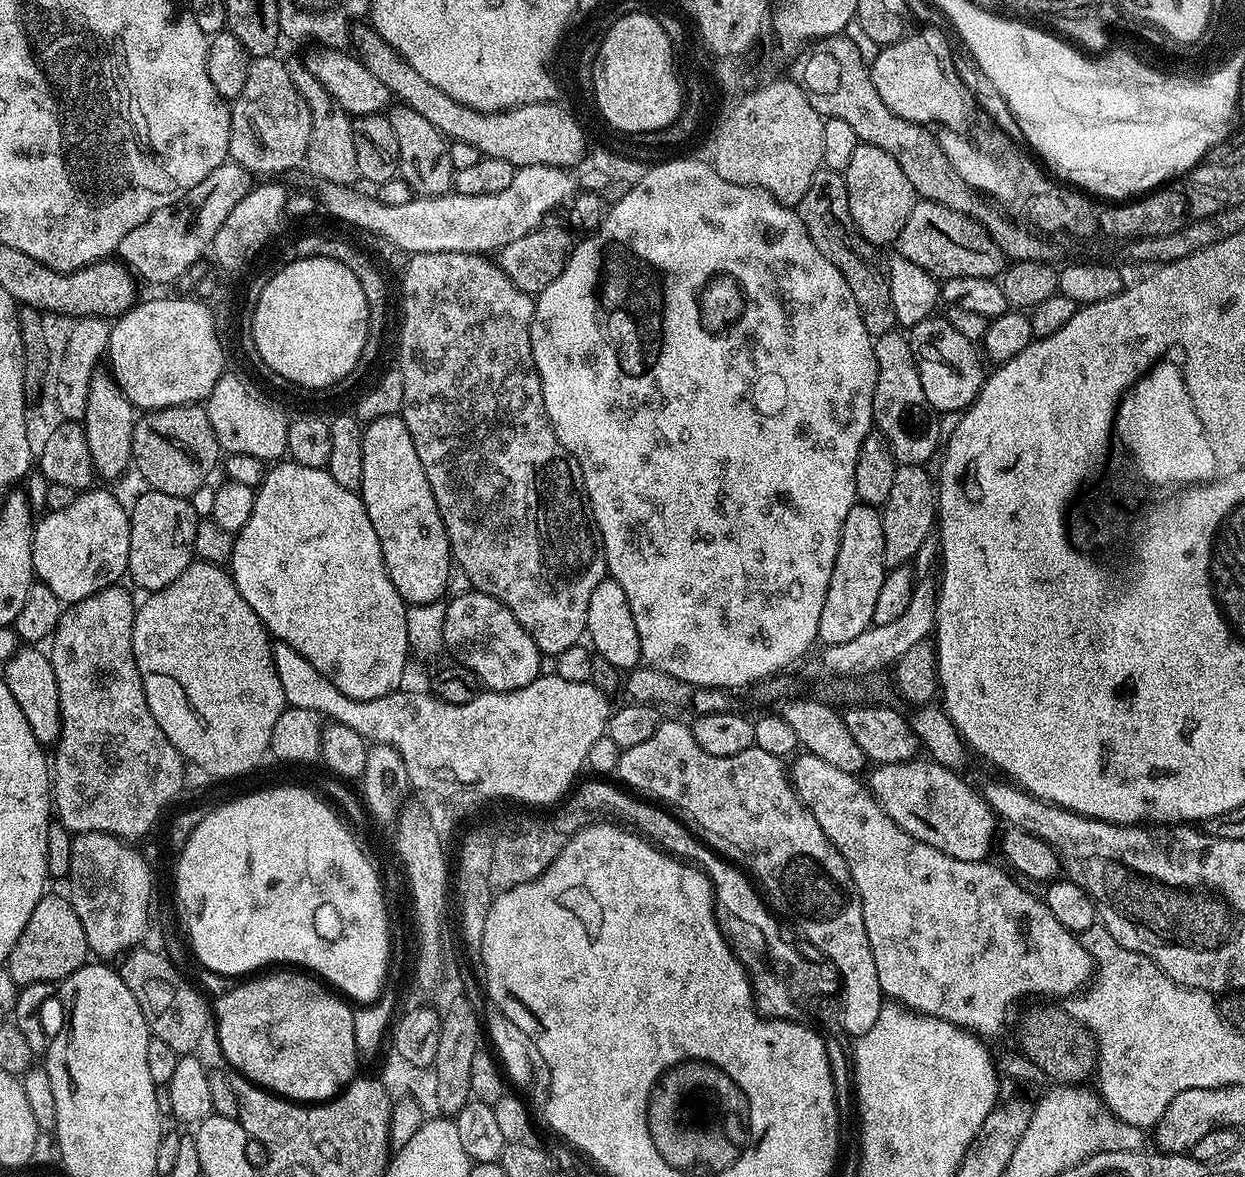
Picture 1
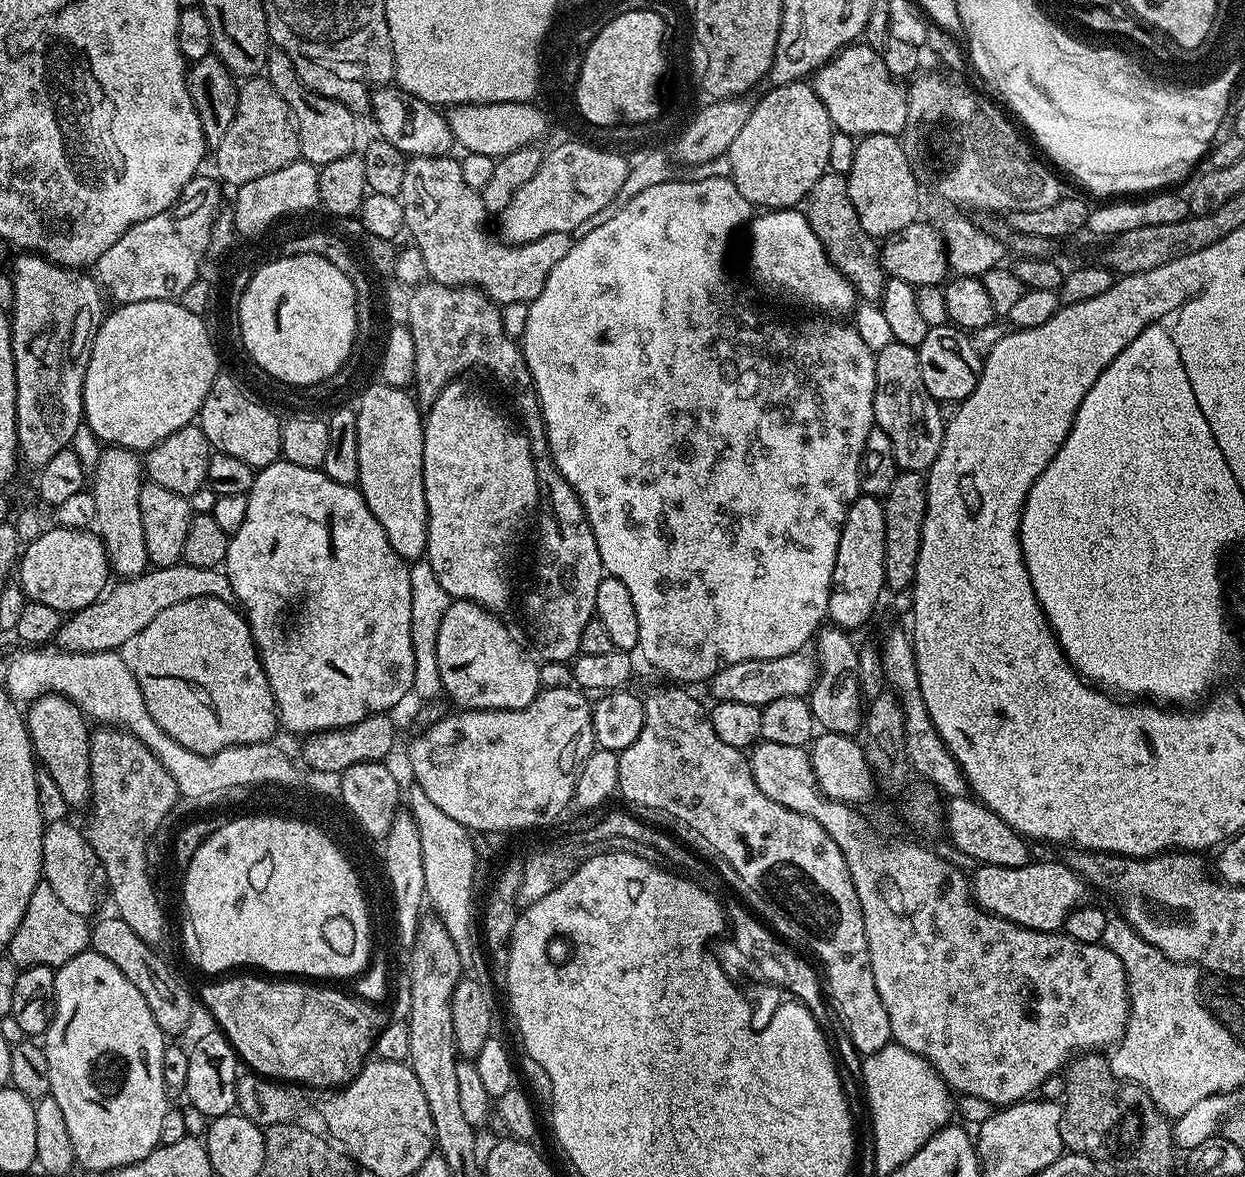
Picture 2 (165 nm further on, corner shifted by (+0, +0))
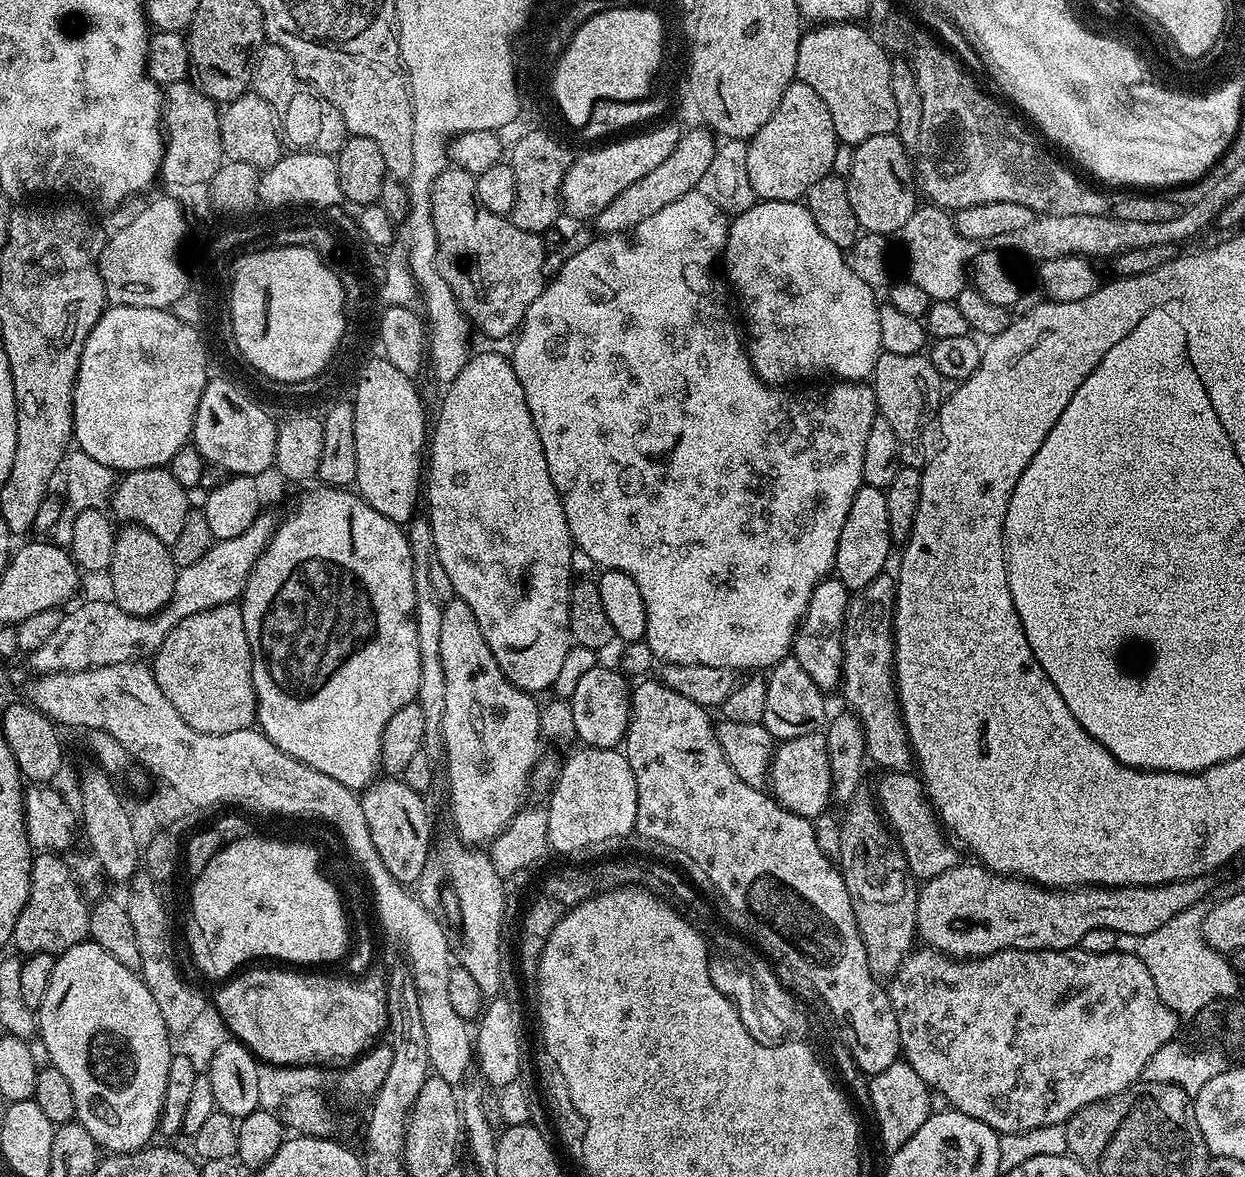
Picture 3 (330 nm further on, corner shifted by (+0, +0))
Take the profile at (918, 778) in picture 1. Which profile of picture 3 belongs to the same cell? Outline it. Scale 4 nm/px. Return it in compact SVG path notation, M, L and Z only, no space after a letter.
M811 732L802 738L790 738L783 741L772 753L772 766L768 770L771 795L786 810L799 816L817 818L828 808L828 803L833 803L832 779L830 778L830 762L826 754L826 742L820 732Z

